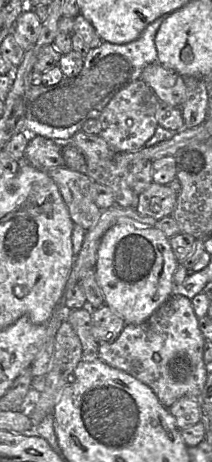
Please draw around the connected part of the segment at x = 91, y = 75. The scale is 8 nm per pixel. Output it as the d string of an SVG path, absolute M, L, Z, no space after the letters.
M167 16L150 23L138 39L127 44L102 41L83 58L83 68L75 77L63 77L53 86L30 87L25 95L23 131L28 136L39 135L55 142L69 142L89 119L97 119L109 101L122 88L141 79L143 69L157 61L155 37Z

